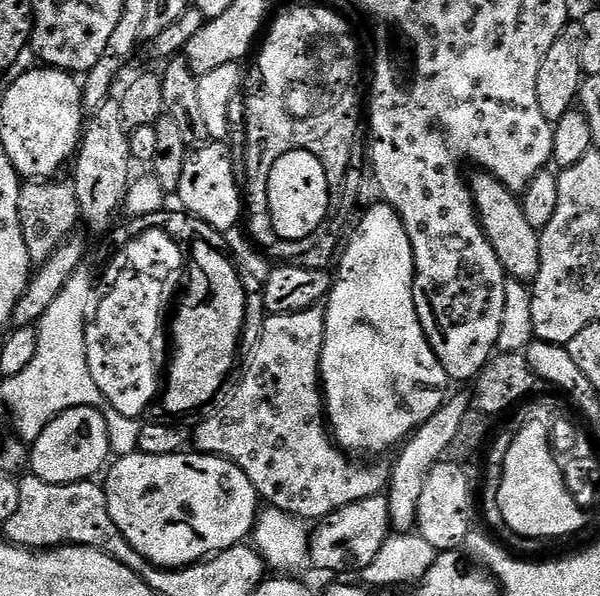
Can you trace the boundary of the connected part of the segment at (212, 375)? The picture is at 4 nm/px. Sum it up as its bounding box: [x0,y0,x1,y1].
[162,247,244,413]

